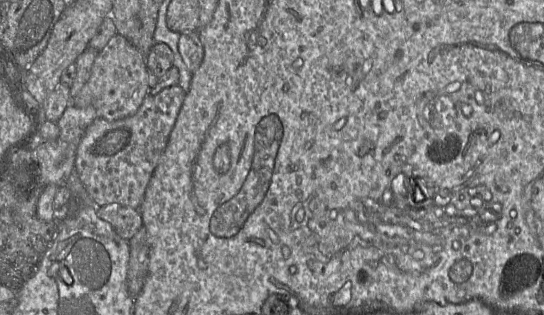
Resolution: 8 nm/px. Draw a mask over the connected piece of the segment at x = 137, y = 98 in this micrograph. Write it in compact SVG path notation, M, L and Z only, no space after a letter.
M116 34L100 51L93 63L87 83L72 105L83 108L93 106L98 118L116 121L134 115L149 93L146 57L125 37Z

